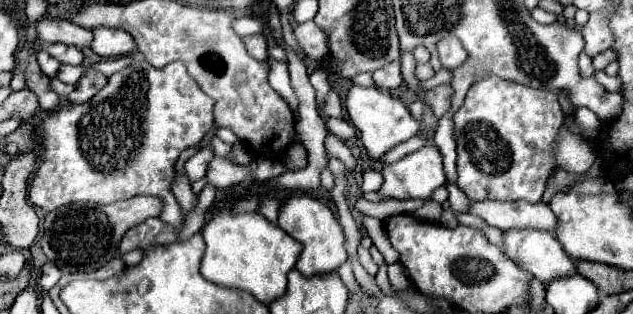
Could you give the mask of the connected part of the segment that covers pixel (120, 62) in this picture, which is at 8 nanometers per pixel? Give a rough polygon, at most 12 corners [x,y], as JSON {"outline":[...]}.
{"outline":[[131,56],[101,60],[89,68],[105,76],[119,72],[131,62]]}

